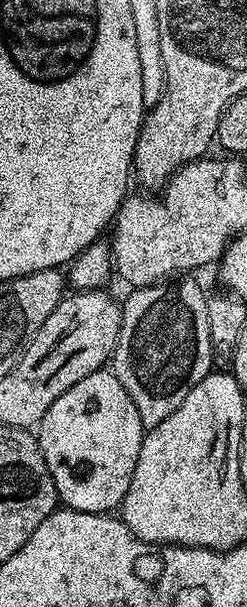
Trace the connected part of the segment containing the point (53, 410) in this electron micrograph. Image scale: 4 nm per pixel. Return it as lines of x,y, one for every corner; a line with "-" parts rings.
101,368
93,375
85,375
81,383
73,383
73,387
69,387
69,391
55,400
49,411
45,411
37,426
41,455
45,455
45,467
49,467
49,475
53,475
60,502
66,508
82,513
110,514
118,510
125,499
125,491
129,491
144,432
141,415
137,415
137,407
133,399
129,399
129,391
121,387
114,372

